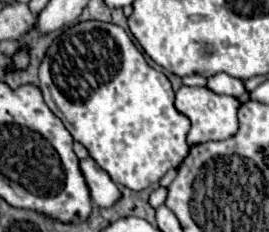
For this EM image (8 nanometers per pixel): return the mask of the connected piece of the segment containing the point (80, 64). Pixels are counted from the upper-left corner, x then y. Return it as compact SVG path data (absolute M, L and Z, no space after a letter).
M88 20L66 28L50 44L40 64L40 90L46 106L62 120L72 138L90 152L96 164L106 170L112 182L118 186L146 190L160 182L168 170L178 168L180 162L188 156L190 146L186 144L186 136L190 122L186 116L176 112L174 90L168 78L162 72L150 68L130 36L116 24Z

